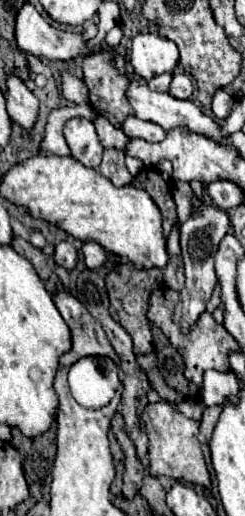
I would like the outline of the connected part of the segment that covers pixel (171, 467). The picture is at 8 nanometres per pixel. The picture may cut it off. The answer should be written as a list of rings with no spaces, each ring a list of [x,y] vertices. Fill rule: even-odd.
[[[157,402],[157,404],[147,404],[141,420],[145,424],[145,432],[149,436],[149,462],[151,462],[151,474],[153,476],[167,476],[167,478],[177,478],[177,480],[187,480],[191,484],[199,484],[209,488],[211,486],[211,476],[203,460],[201,444],[197,440],[199,424],[191,418],[185,418],[183,414],[175,412],[169,402]]]

